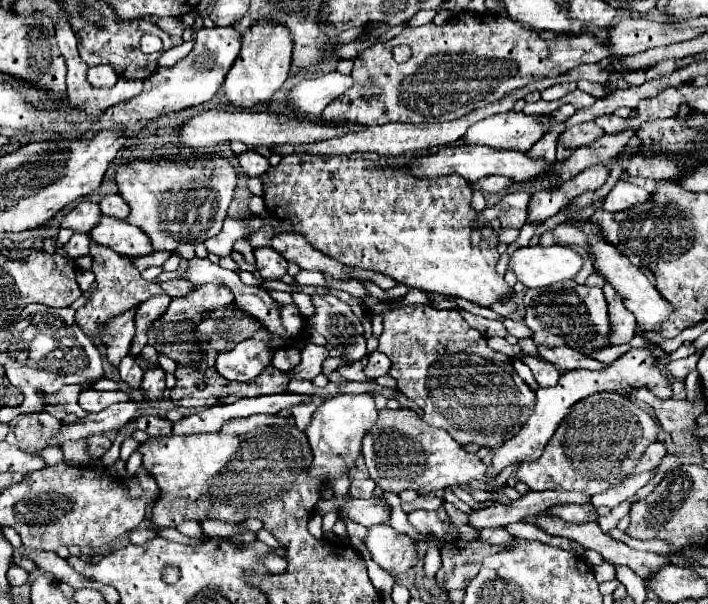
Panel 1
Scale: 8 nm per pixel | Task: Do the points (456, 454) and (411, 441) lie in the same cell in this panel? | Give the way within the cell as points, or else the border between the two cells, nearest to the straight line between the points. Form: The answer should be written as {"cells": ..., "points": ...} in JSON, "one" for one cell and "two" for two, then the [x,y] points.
{"cells":"one","points":[[435,446],[415,439]]}

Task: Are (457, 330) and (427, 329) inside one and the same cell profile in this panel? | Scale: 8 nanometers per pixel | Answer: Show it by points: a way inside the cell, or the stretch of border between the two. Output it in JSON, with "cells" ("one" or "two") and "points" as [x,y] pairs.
{"cells":"one","points":[[443,323]]}

